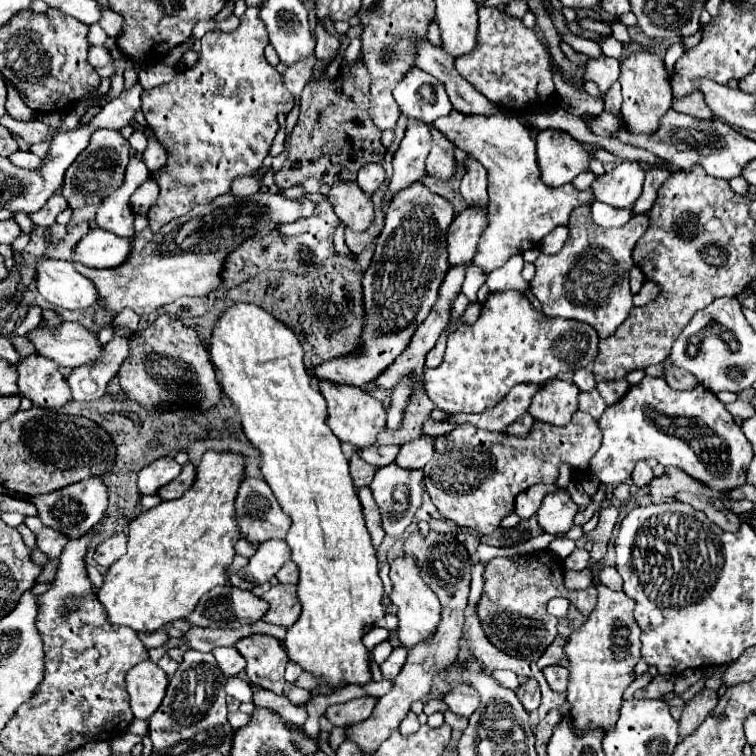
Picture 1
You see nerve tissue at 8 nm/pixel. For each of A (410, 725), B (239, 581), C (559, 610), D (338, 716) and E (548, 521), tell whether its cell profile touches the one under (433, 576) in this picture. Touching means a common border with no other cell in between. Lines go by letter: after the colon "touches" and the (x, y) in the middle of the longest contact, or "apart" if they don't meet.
A: touches (403, 719)
B: apart
C: apart
D: touches (366, 718)
E: apart

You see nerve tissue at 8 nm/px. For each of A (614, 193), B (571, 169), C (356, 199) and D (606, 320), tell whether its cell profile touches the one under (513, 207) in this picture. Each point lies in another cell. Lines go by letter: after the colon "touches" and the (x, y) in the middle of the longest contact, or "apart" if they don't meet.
A: touches (593, 193)
B: touches (540, 170)
C: apart
D: touches (575, 209)

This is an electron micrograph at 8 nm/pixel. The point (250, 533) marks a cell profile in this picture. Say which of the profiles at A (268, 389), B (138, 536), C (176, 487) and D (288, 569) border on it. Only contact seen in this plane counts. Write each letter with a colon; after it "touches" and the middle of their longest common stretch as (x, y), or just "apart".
A: touches (285, 512)
B: touches (235, 508)
C: apart
D: apart

